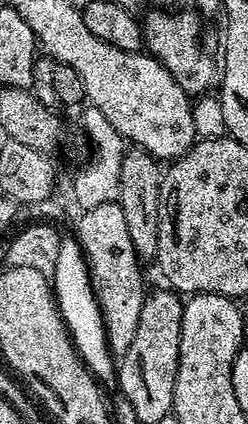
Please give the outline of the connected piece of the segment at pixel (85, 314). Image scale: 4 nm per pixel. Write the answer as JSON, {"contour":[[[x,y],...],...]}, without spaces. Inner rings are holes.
{"contour":[[[62,235],[59,242],[59,258],[55,261],[55,274],[51,278],[53,291],[57,297],[57,306],[65,325],[69,327],[69,335],[80,354],[82,362],[91,375],[106,393],[118,391],[117,369],[114,357],[105,340],[105,326],[101,323],[101,311],[97,309],[97,299],[93,296],[93,287],[89,281],[89,263],[85,261],[85,252],[77,241],[76,235]]]}

